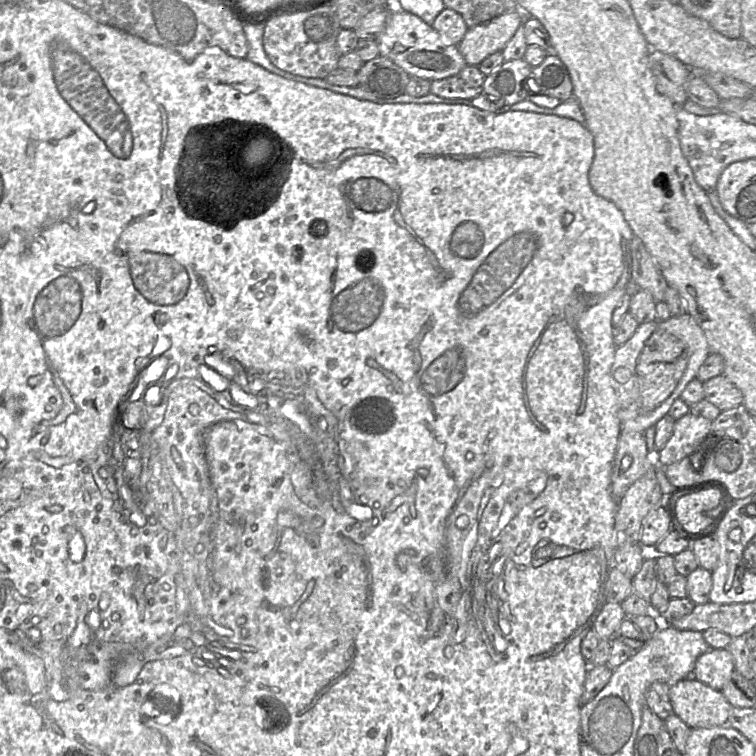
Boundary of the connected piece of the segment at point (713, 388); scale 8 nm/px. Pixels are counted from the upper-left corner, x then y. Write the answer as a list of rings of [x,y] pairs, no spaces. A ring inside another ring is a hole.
[[[723,374],[703,382],[703,389],[704,399],[721,411],[743,404],[741,391]]]

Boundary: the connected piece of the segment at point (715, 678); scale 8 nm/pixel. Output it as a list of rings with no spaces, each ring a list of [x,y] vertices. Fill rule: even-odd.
[[[711,649],[700,655],[692,672],[698,681],[721,691],[735,670],[734,659],[726,649]]]

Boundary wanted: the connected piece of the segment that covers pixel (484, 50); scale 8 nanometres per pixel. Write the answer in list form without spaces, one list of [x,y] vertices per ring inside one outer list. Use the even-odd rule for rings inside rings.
[[[515,11],[468,28],[457,45],[467,65],[478,67],[488,56],[502,51],[522,25],[524,16],[522,11]]]

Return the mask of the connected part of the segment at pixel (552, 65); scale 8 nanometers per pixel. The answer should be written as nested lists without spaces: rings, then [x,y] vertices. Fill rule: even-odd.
[[[550,52],[544,61],[533,68],[530,76],[536,91],[528,94],[528,100],[544,108],[556,108],[573,99],[573,85],[569,73],[557,55]]]

